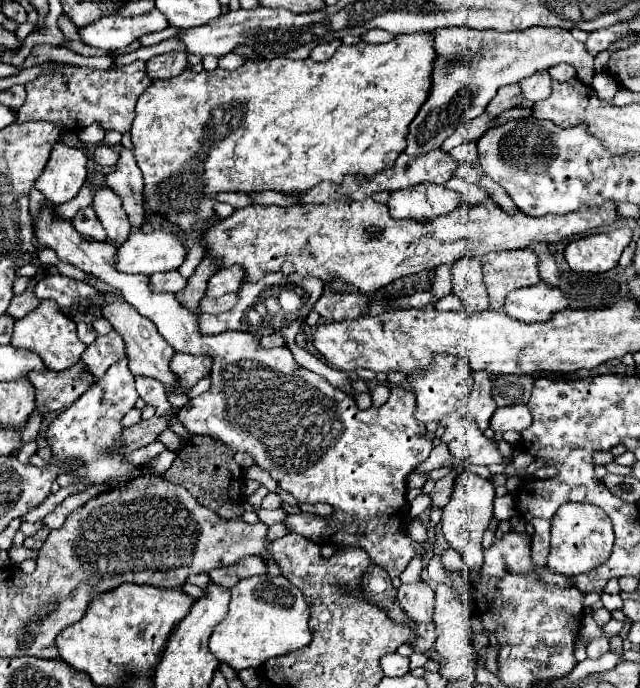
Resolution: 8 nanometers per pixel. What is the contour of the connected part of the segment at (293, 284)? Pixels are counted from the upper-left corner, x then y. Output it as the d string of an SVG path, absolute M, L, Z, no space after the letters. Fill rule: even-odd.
M281 273L265 275L257 283L243 283L239 289L237 305L233 309L229 309L227 313L221 313L221 315L199 313L199 331L203 335L217 335L223 331L243 331L243 317L245 317L245 331L247 333L257 335L259 325L261 325L263 335L277 333L287 341L287 345L293 345L295 335L301 331L301 325L307 317L307 311L313 309L313 305L317 303L317 299L323 293L321 287L323 287L323 283L315 277L293 275L293 279L291 279L291 277L283 277ZM297 287L301 287L301 293L295 291Z

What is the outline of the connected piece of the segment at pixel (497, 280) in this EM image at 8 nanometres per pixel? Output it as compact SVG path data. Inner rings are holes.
M527 249L493 251L483 255L483 275L489 289L491 309L501 309L505 295L511 289L539 283L537 257Z

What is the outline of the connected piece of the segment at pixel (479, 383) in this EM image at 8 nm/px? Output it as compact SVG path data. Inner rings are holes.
M477 371L473 373L475 377L475 385L473 385L473 393L463 409L463 415L469 415L477 421L477 427L481 431L485 431L489 427L489 419L493 417L497 405L491 397L491 377L489 373L485 371Z

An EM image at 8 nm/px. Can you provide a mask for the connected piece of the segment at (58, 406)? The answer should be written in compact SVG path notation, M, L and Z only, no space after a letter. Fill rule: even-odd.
M81 361L75 367L59 371L59 373L31 371L25 375L25 379L35 387L35 405L41 415L67 409L93 383L93 379L83 371Z

